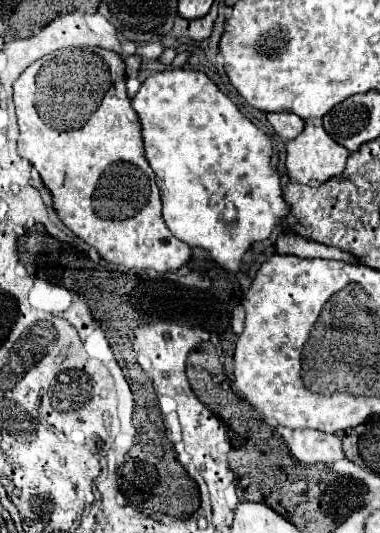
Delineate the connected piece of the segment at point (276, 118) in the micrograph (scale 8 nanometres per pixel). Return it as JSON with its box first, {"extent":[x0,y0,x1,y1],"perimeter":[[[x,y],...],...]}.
{"extent":[266,112,304,140],"perimeter":[[[282,112],[282,114],[266,114],[268,122],[274,126],[276,134],[284,140],[294,140],[302,130],[304,130],[304,120],[296,114]]]}

